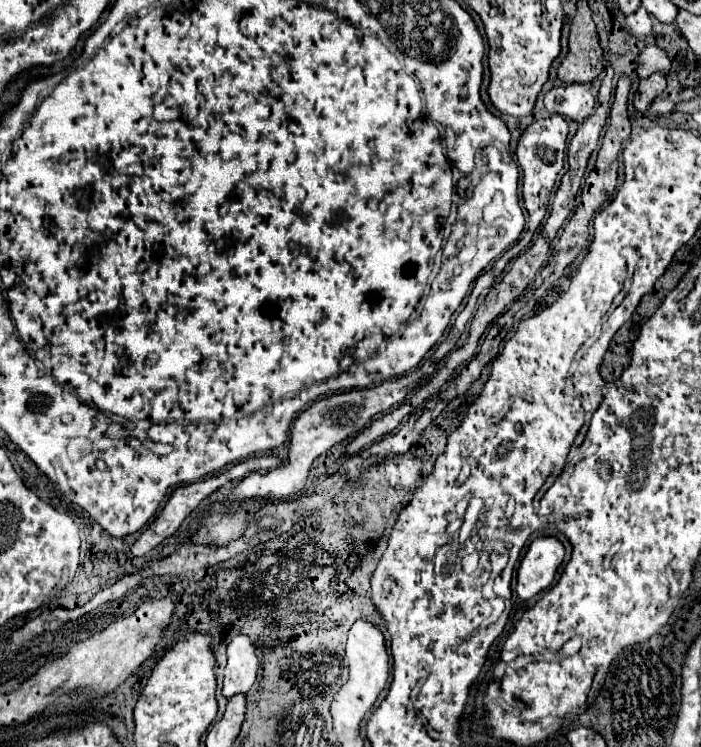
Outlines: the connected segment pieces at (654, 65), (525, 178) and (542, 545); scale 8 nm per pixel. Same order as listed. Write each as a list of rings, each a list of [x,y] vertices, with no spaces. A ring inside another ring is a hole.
[[[646,44],[646,48],[638,54],[638,68],[636,74],[640,78],[650,76],[652,72],[668,72],[670,70],[670,58],[666,52],[654,44]]]
[[[552,116],[552,118],[544,118],[544,120],[534,120],[518,138],[516,158],[518,158],[518,164],[522,168],[522,202],[524,202],[524,208],[528,212],[527,231],[511,249],[496,260],[494,270],[498,274],[503,272],[511,260],[528,248],[527,246],[532,242],[538,224],[542,222],[542,218],[546,214],[546,206],[548,206],[548,200],[550,200],[554,180],[556,180],[556,176],[558,176],[558,172],[562,170],[562,164],[564,164],[566,136],[568,136],[566,120],[562,116]]]
[[[540,536],[532,540],[528,552],[524,554],[518,566],[516,576],[518,596],[522,600],[528,600],[538,592],[546,590],[552,584],[562,560],[564,560],[564,544],[558,538]]]

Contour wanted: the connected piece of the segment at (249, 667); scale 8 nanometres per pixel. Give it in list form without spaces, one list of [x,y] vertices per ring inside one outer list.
[[[238,634],[228,644],[228,664],[224,670],[224,688],[222,696],[230,698],[238,692],[246,694],[258,672],[258,658],[254,652],[254,644],[248,636]]]

